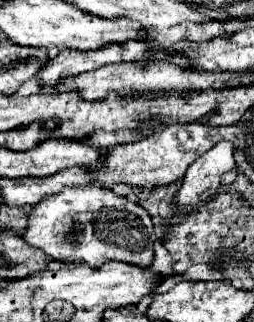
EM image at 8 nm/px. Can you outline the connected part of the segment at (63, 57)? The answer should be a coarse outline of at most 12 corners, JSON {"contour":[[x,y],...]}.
{"contour":[[121,45],[63,49],[39,71],[41,89],[103,65],[121,63]]}

